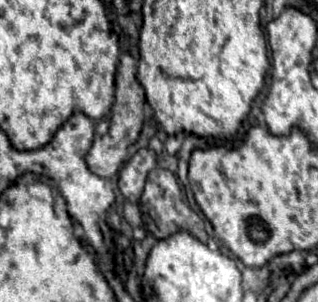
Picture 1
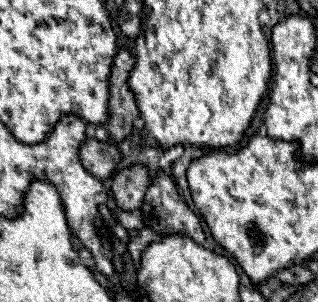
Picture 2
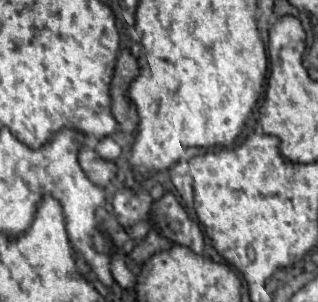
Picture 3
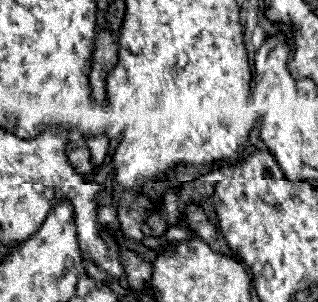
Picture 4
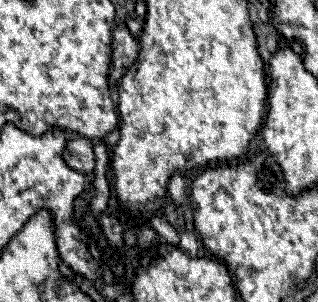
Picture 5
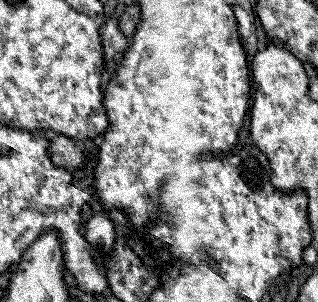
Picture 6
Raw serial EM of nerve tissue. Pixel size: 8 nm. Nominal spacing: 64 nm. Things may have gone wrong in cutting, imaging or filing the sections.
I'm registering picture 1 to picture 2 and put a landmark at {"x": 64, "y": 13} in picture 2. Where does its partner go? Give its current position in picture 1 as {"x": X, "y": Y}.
{"x": 64, "y": 11}

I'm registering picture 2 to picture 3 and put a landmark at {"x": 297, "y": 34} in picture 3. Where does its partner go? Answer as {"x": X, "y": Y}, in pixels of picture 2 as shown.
{"x": 301, "y": 42}

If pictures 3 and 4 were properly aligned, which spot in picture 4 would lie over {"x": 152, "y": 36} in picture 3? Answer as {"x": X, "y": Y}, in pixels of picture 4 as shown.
{"x": 139, "y": 44}

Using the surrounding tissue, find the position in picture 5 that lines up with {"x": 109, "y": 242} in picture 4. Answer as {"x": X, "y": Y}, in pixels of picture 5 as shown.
{"x": 93, "y": 243}

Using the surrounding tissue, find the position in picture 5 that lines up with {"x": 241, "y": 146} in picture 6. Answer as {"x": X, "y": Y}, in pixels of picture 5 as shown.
{"x": 254, "y": 158}

